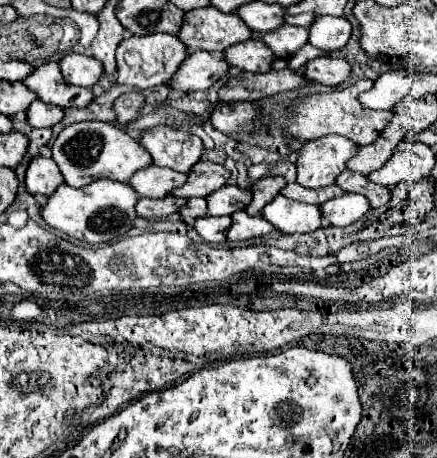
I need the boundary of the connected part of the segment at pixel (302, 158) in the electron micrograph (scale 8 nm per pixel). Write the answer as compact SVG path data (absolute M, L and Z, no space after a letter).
M322 136L316 140L306 142L298 150L296 160L296 182L304 188L322 188L330 186L340 172L346 170L346 162L356 154L356 144L352 140L346 140L342 136Z

